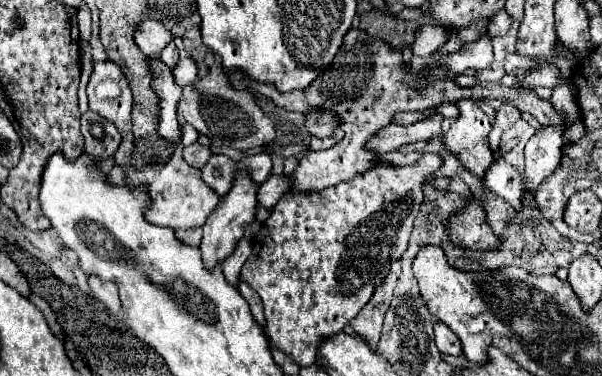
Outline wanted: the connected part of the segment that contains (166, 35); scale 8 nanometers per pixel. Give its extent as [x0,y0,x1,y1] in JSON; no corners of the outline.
[135,21,171,57]

